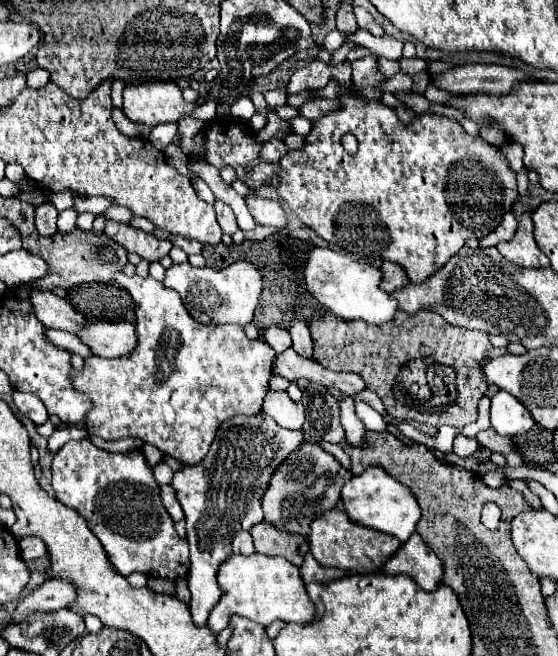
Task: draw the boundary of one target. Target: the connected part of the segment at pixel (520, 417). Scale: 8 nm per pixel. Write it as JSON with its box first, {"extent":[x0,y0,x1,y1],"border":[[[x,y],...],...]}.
{"extent":[491,391,535,435],"border":[[[497,391],[491,397],[491,427],[499,435],[523,435],[535,425],[529,411],[507,391]]]}

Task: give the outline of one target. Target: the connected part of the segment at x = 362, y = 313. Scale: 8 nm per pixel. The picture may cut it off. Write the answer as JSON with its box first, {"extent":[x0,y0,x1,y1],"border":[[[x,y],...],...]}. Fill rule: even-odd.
{"extent":[303,247,397,325],"border":[[[315,247],[307,253],[307,261],[303,265],[305,289],[311,293],[317,303],[345,321],[365,321],[369,325],[383,325],[393,319],[397,305],[395,299],[379,289],[381,271],[379,267],[365,260],[353,259],[348,253],[339,253],[327,247]]]}

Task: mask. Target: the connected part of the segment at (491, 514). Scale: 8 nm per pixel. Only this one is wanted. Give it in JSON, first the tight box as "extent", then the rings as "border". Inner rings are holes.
{"extent":[481,502,501,530],"border":[[[487,502],[481,512],[481,522],[490,530],[495,530],[499,527],[501,518],[500,508],[493,502]]]}

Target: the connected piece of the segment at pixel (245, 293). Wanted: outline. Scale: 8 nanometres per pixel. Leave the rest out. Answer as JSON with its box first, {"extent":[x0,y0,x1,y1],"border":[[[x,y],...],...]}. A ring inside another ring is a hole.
{"extent":[163,261,261,325],"border":[[[237,261],[221,271],[215,271],[211,267],[193,267],[191,263],[181,263],[181,265],[171,265],[165,271],[163,285],[177,291],[183,305],[187,307],[189,315],[201,323],[201,325],[221,325],[221,323],[235,323],[235,325],[249,325],[253,321],[253,311],[259,303],[261,295],[261,275],[259,271],[247,263],[247,261]]]}

